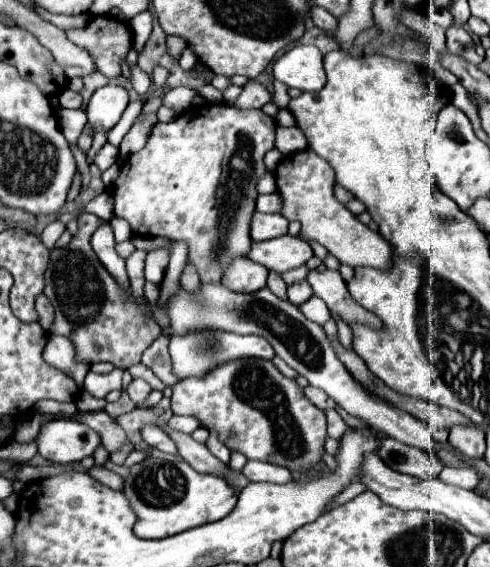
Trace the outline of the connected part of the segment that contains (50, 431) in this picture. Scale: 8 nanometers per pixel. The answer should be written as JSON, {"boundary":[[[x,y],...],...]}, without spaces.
{"boundary":[[[66,418],[44,424],[36,436],[38,454],[60,464],[72,464],[92,456],[98,444],[100,436],[92,428]]]}

